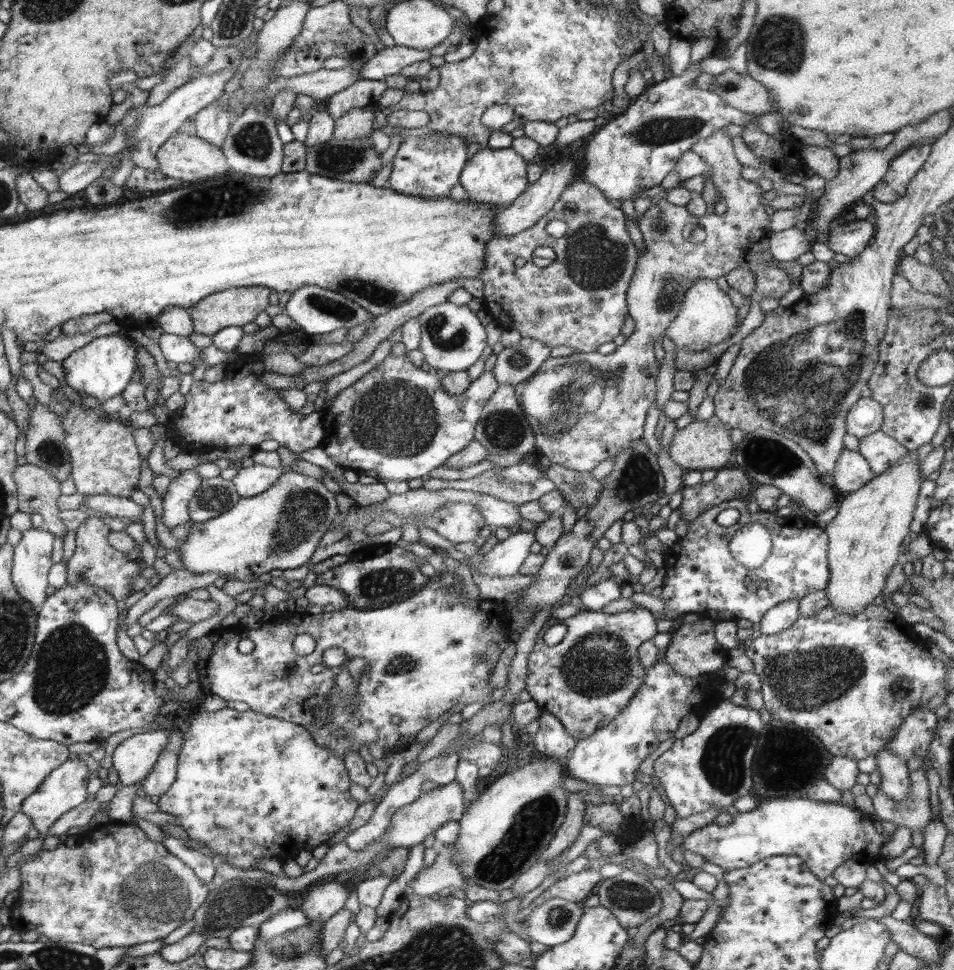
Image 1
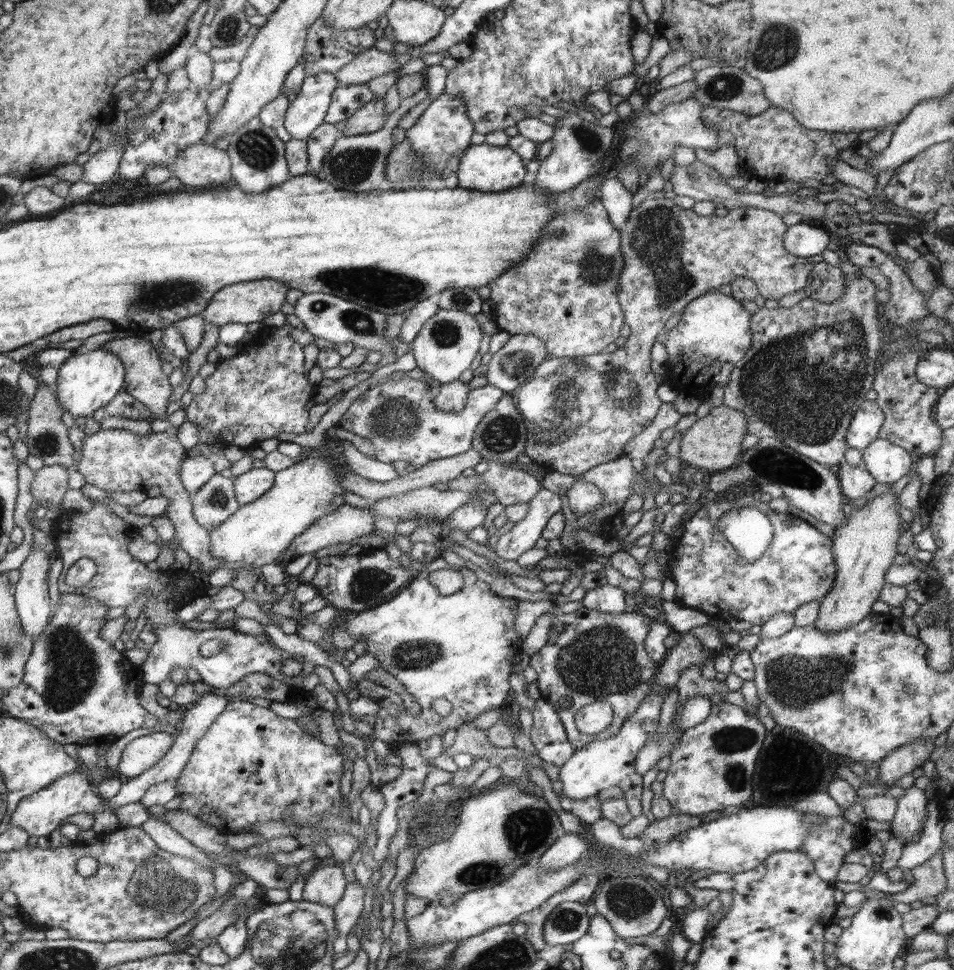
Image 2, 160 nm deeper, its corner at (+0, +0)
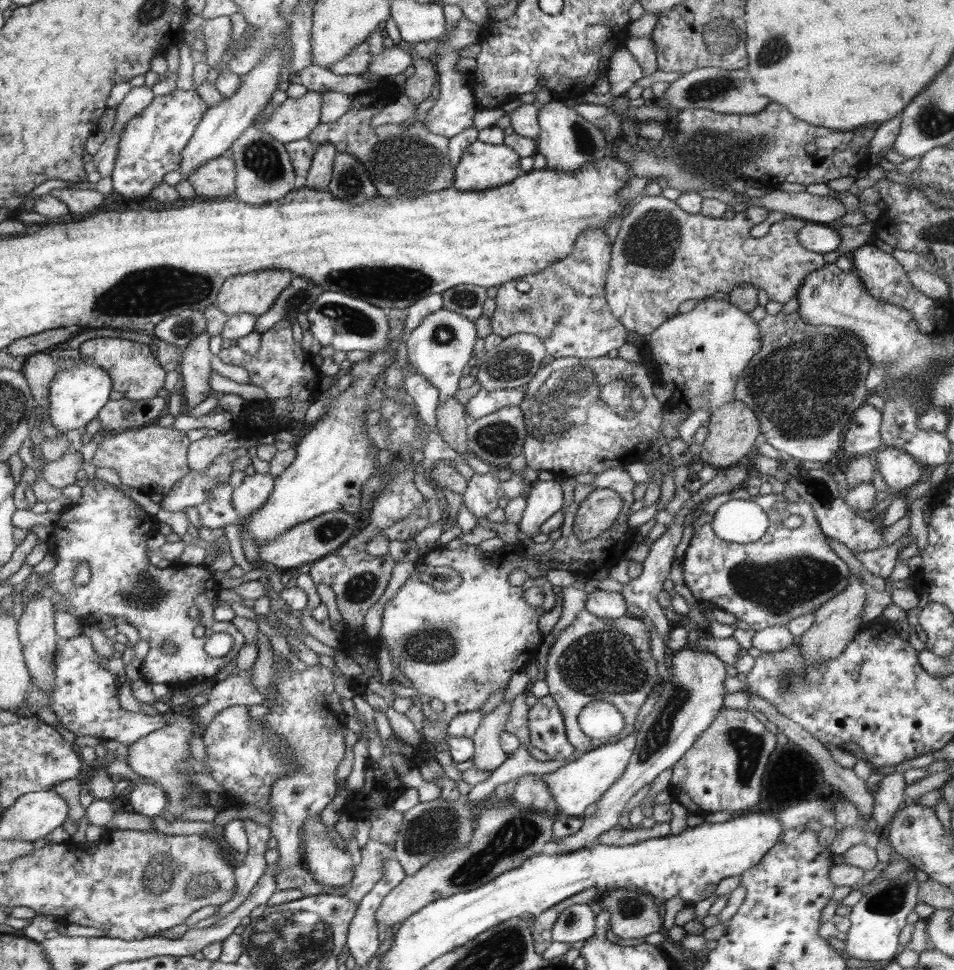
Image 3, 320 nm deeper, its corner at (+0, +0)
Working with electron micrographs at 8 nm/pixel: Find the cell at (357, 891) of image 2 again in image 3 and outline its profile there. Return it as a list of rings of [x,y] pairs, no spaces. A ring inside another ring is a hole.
[[[371,838],[361,848],[361,862],[355,866],[354,876],[348,884],[346,895],[350,900],[359,903],[362,897],[372,890],[383,877],[383,860],[393,856],[393,848]]]

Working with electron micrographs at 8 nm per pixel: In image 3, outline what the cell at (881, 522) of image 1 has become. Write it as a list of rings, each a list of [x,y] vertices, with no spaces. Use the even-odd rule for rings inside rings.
[[[851,571],[849,573],[851,576],[849,576],[848,586],[840,594],[833,596],[815,610],[812,627],[799,638],[801,655],[807,657],[809,664],[820,663],[823,660],[840,656],[861,630],[862,611],[868,586],[864,586]]]

